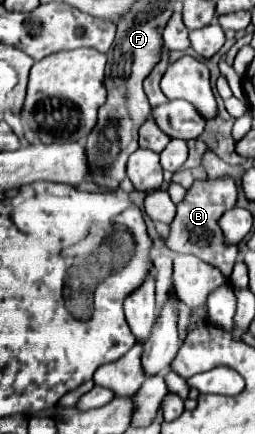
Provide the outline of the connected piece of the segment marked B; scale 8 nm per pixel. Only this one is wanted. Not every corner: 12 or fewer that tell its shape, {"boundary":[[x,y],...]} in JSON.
{"boundary":[[233,177],[191,185],[165,245],[217,267],[227,279],[239,245],[221,215],[237,203]]}

